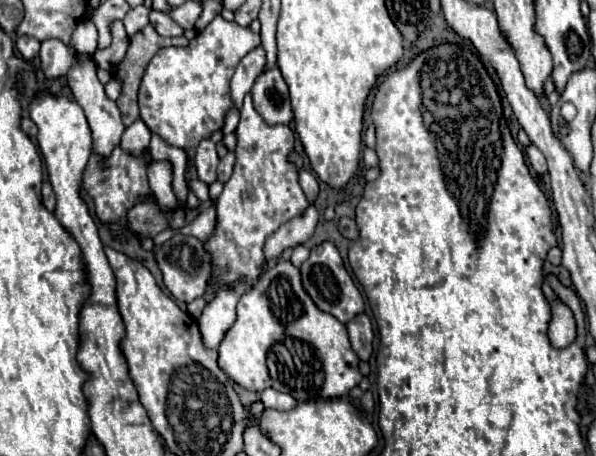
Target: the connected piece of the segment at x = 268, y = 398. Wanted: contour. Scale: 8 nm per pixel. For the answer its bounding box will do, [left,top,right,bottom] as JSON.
[260,389,298,411]

